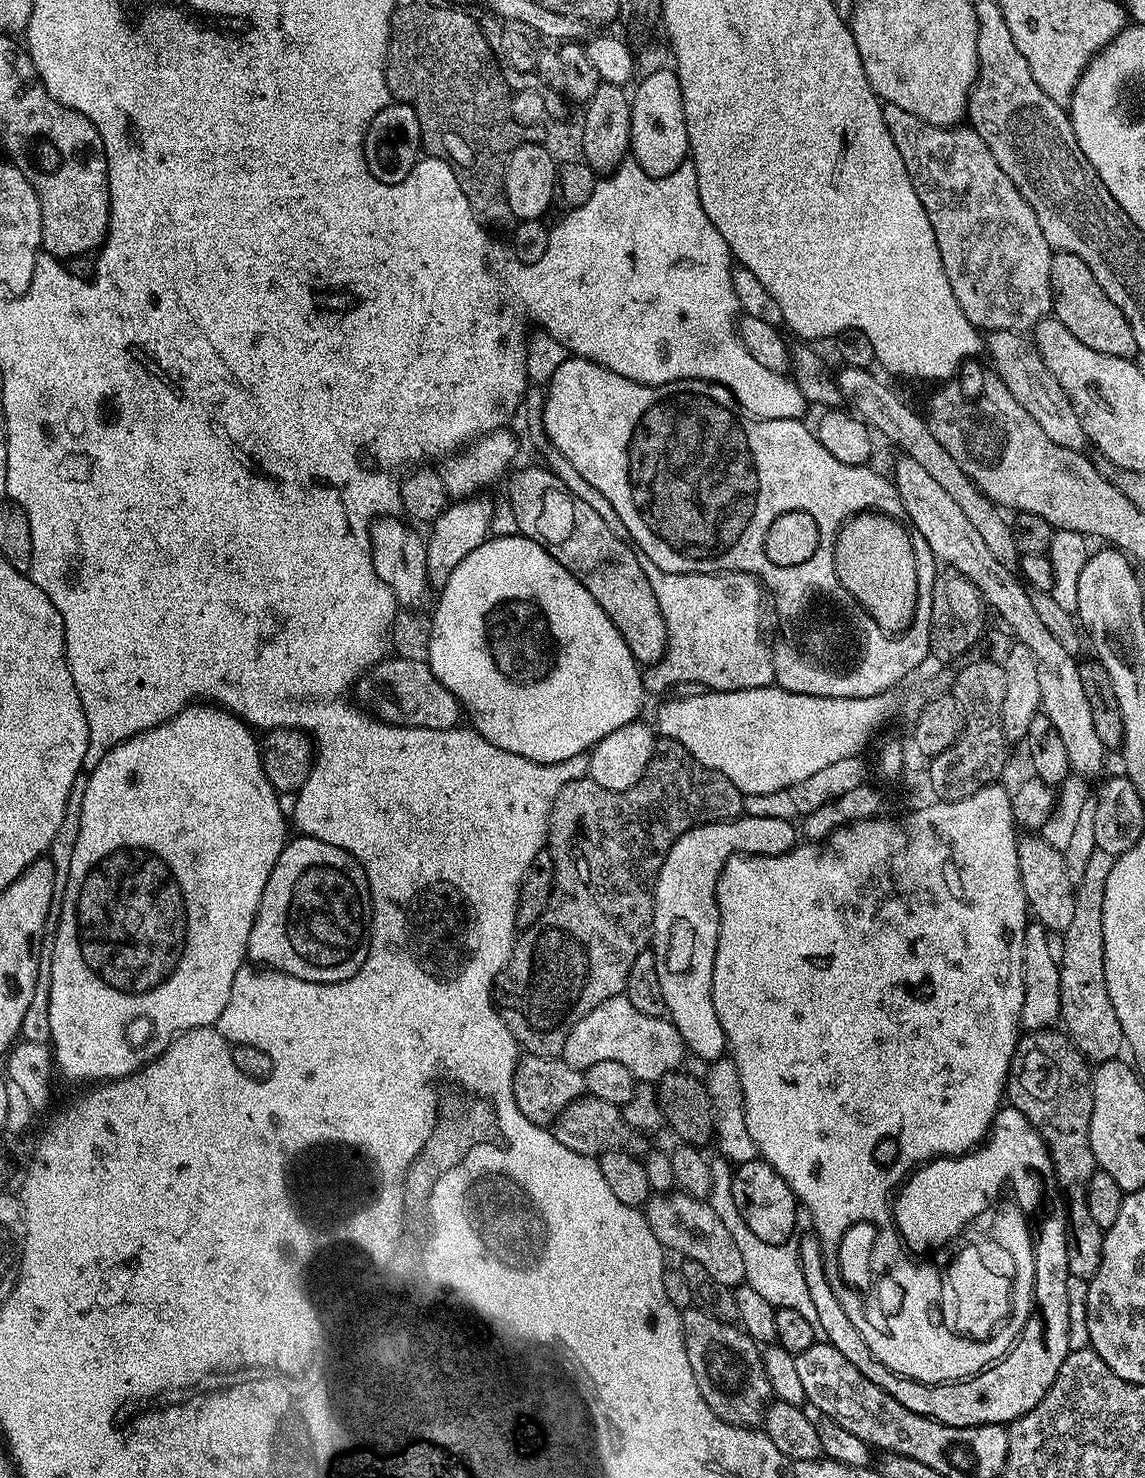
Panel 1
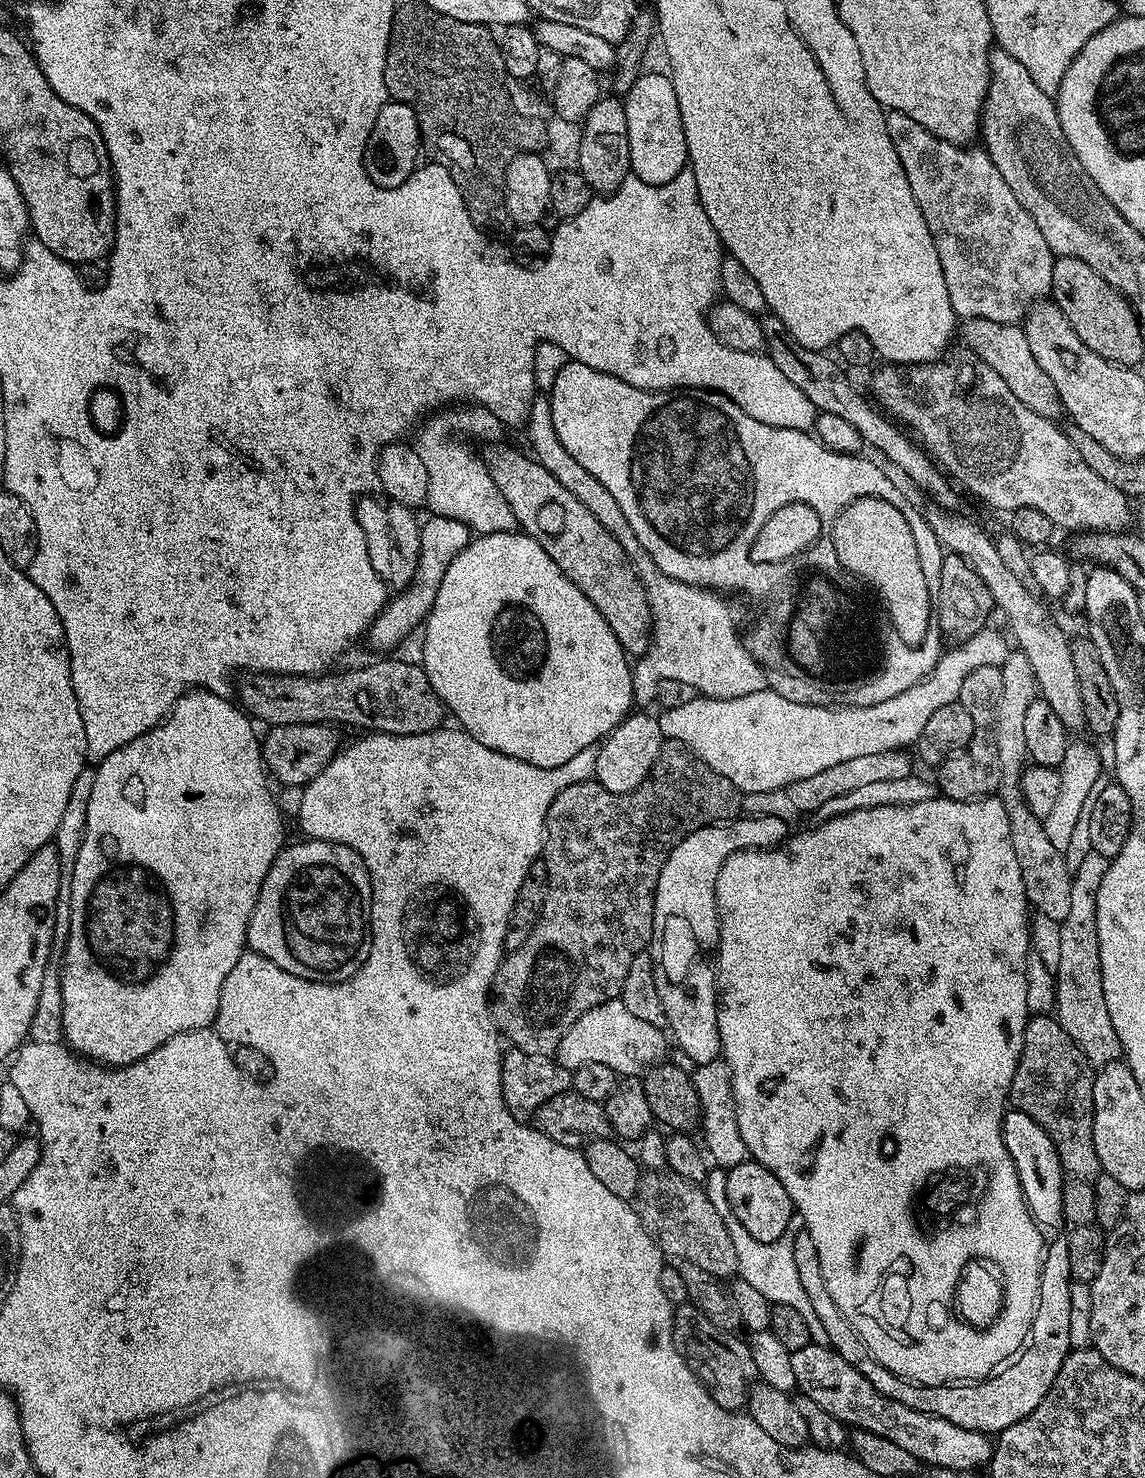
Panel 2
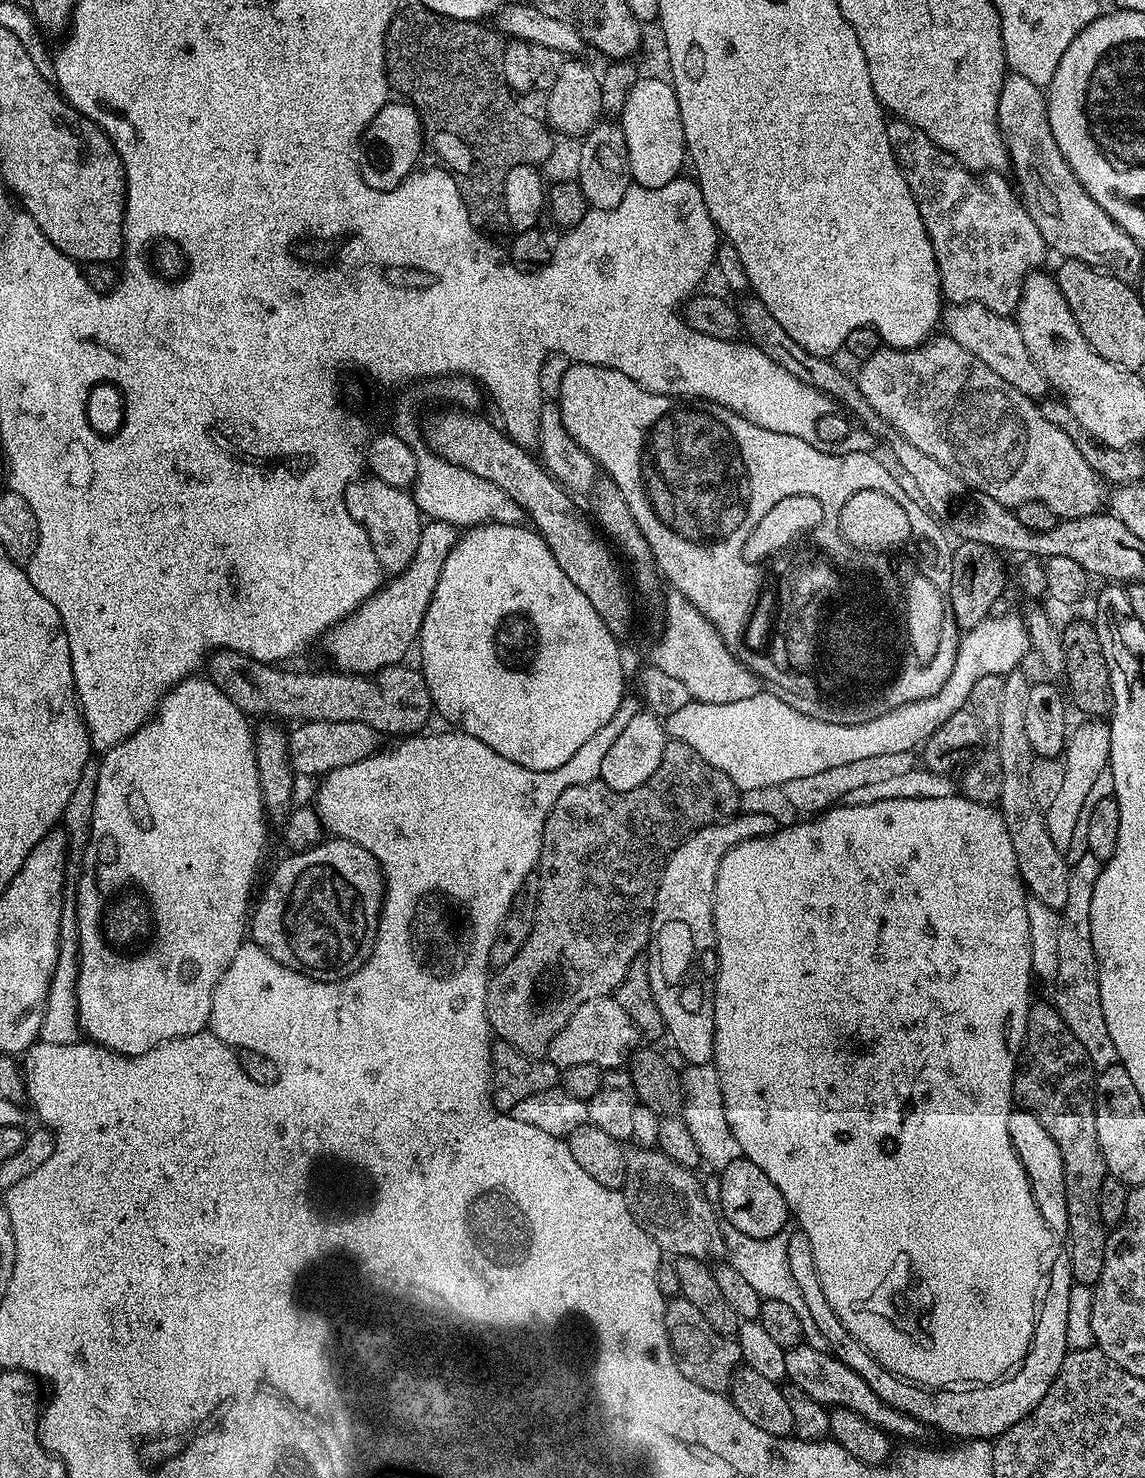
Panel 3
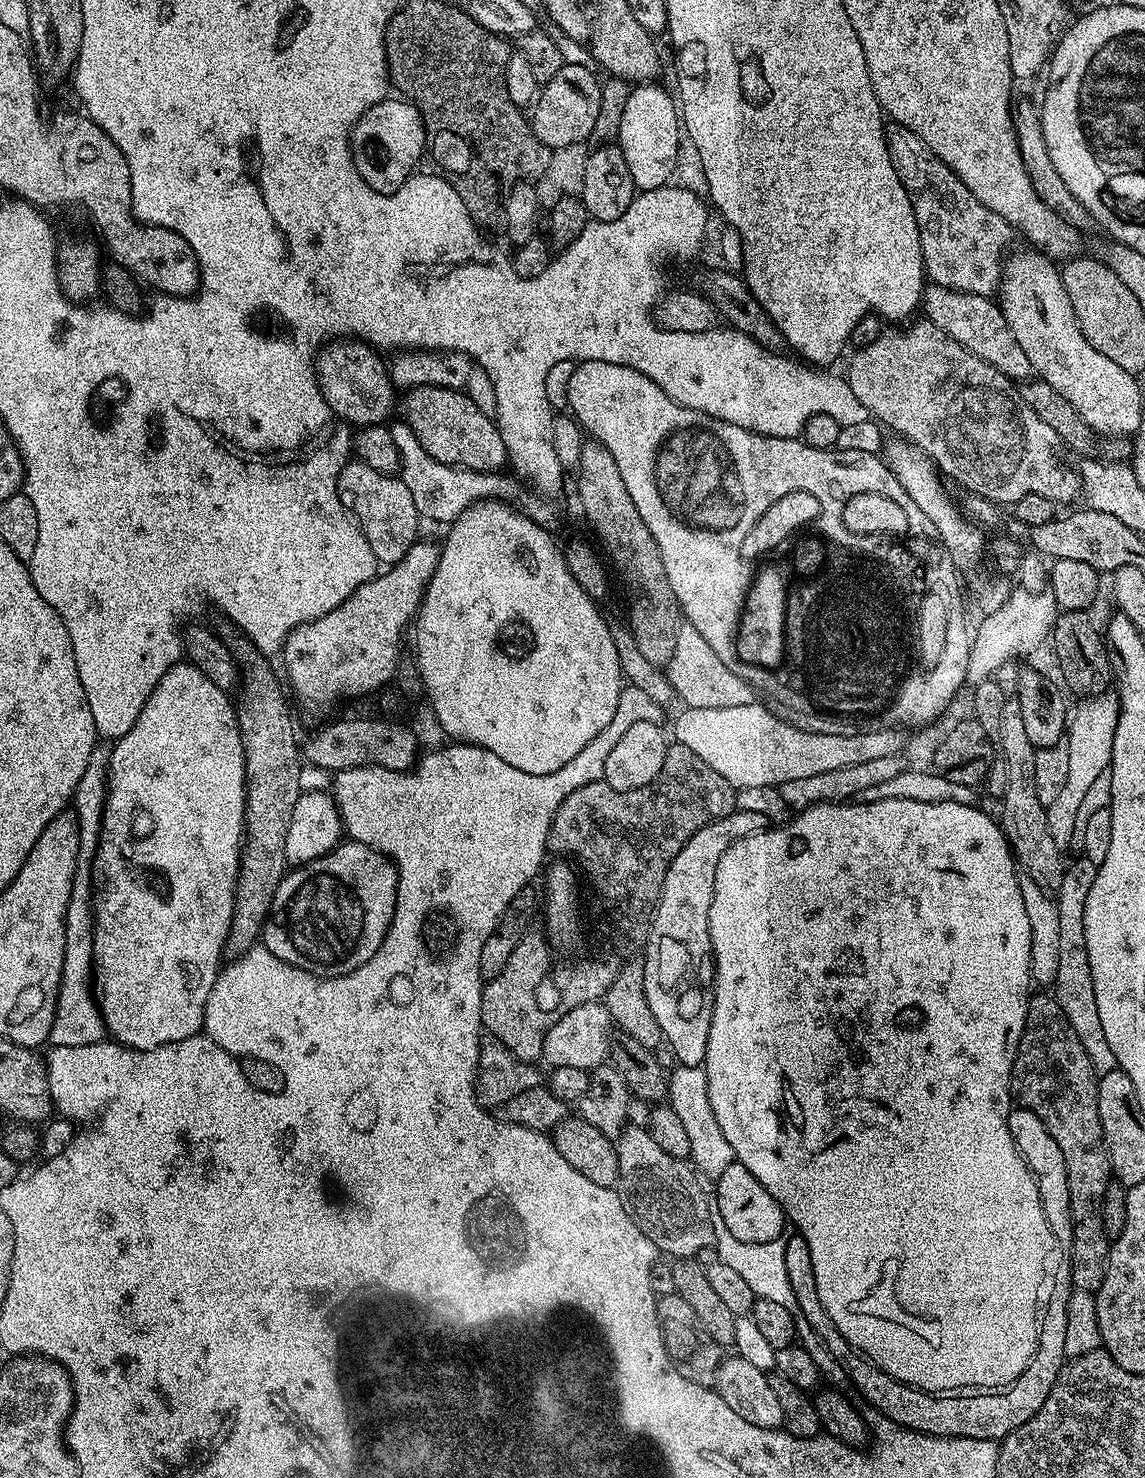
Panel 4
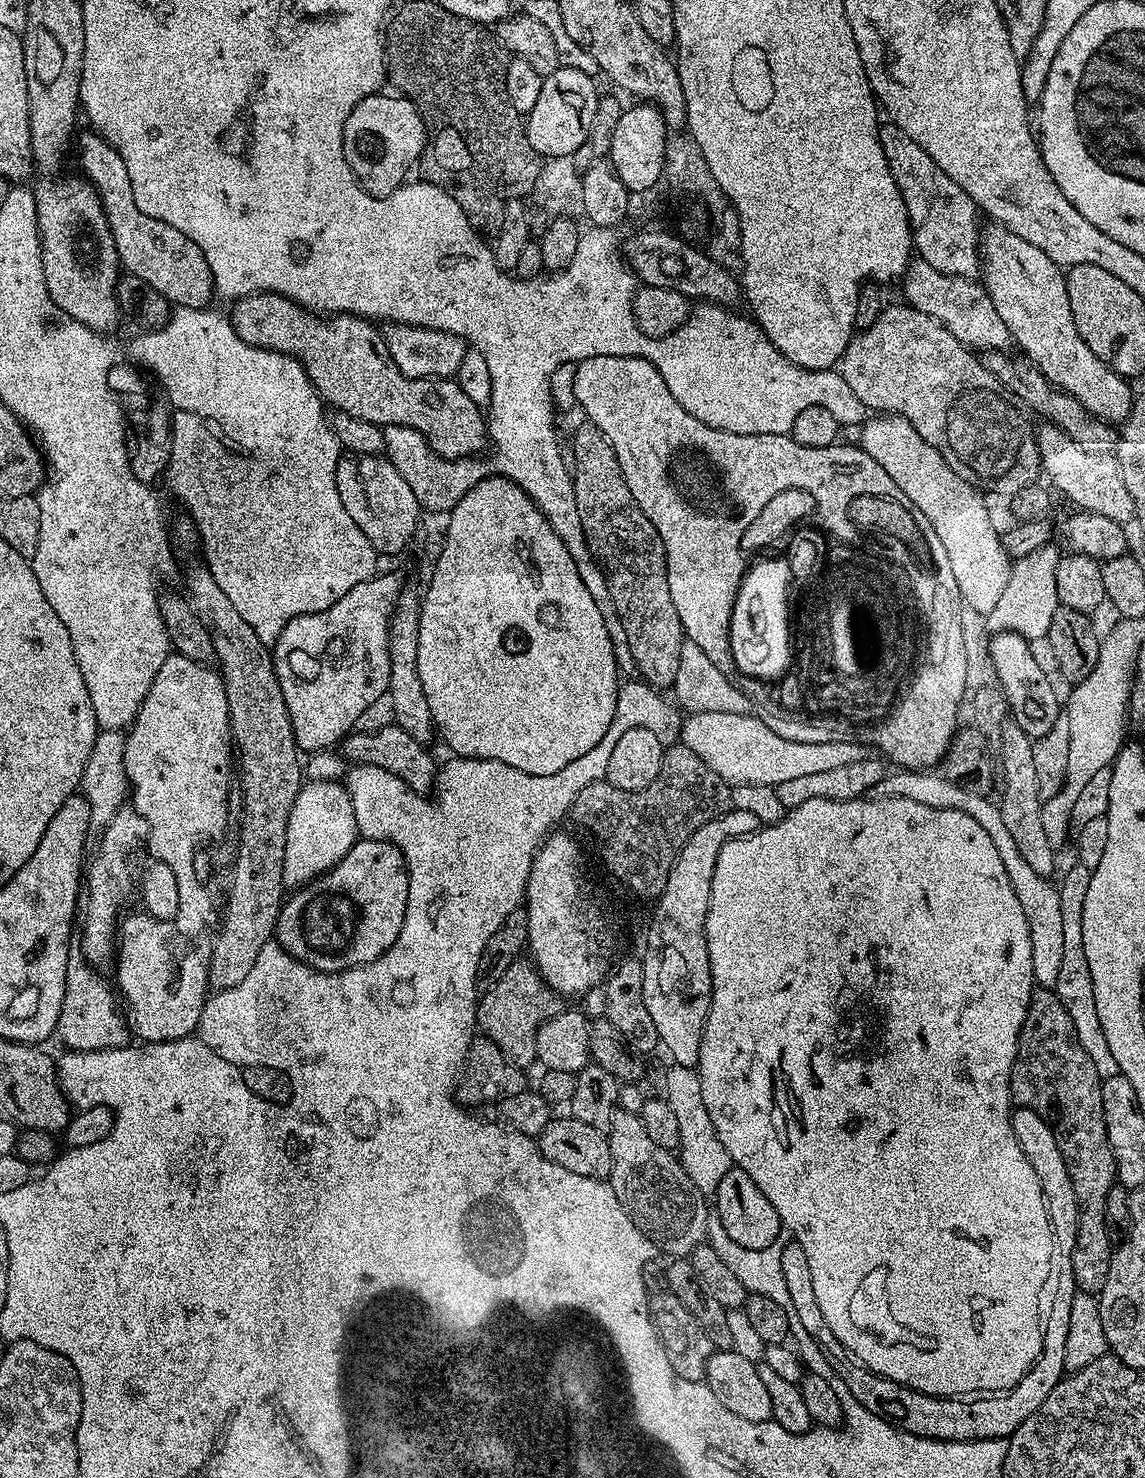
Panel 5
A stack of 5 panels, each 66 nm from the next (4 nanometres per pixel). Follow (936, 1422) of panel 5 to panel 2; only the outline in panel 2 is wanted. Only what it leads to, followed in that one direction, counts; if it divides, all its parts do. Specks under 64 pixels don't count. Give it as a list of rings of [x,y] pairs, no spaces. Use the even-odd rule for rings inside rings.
[[[797,1231],[791,1239],[794,1242],[794,1266],[798,1270],[799,1280],[802,1281],[802,1290],[806,1290],[806,1298],[810,1298],[810,1306],[818,1317],[818,1323],[826,1330],[827,1347],[833,1348],[839,1356],[846,1358],[846,1362],[850,1362],[850,1366],[854,1366],[854,1370],[858,1370],[858,1374],[862,1374],[862,1378],[866,1378],[866,1382],[870,1382],[870,1386],[874,1386],[874,1390],[878,1390],[886,1398],[902,1402],[902,1406],[910,1406],[919,1412],[946,1418],[946,1422],[954,1422],[956,1426],[962,1426],[962,1430],[999,1434],[1014,1426],[1014,1422],[1027,1418],[1054,1386],[1054,1378],[1058,1378],[1058,1370],[1062,1370],[1062,1362],[1072,1348],[1070,1286],[1074,1281],[1070,1274],[1070,1254],[1062,1238],[1047,1241],[1034,1322],[1030,1326],[1027,1342],[1015,1359],[987,1380],[974,1384],[947,1384],[937,1388],[903,1380],[873,1358],[870,1350],[860,1340],[860,1335],[842,1314],[842,1310],[834,1306],[834,1298],[830,1298],[830,1290],[826,1290],[826,1282],[822,1278],[822,1266],[818,1266],[818,1250],[814,1247],[810,1234]]]

